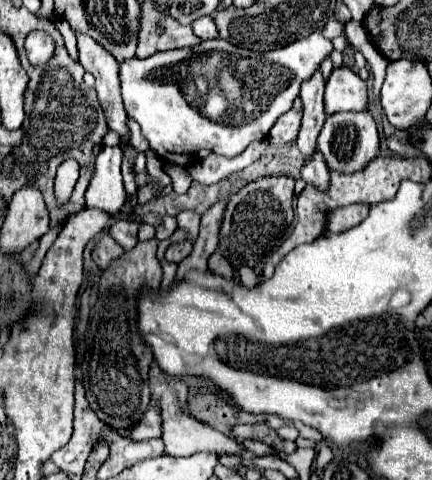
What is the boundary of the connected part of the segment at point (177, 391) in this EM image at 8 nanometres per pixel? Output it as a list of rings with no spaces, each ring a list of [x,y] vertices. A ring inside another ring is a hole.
[[[151,366],[149,370],[149,388],[151,388],[151,404],[159,406],[161,420],[163,420],[163,434],[161,440],[165,442],[167,456],[191,456],[195,452],[213,452],[213,454],[237,454],[241,452],[241,444],[211,426],[197,422],[187,414],[187,384],[179,378],[167,378],[159,366]]]

